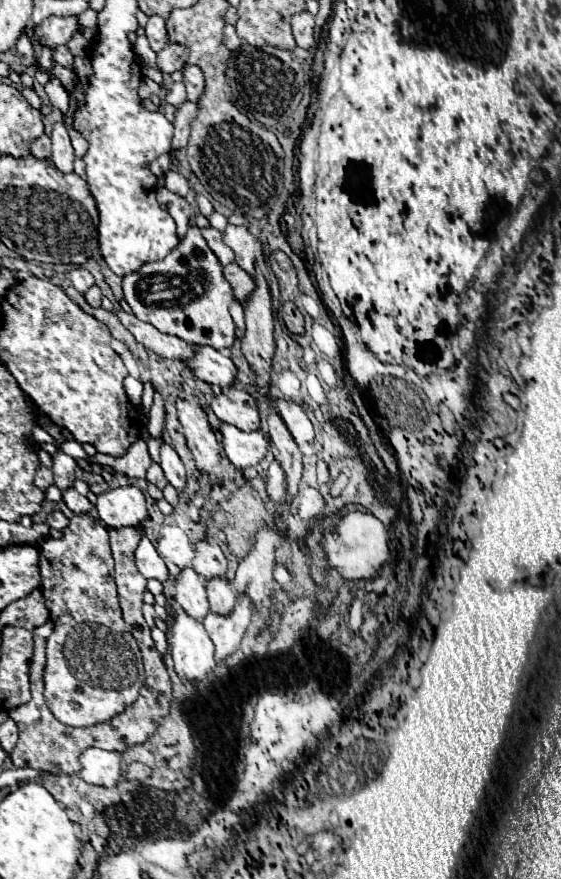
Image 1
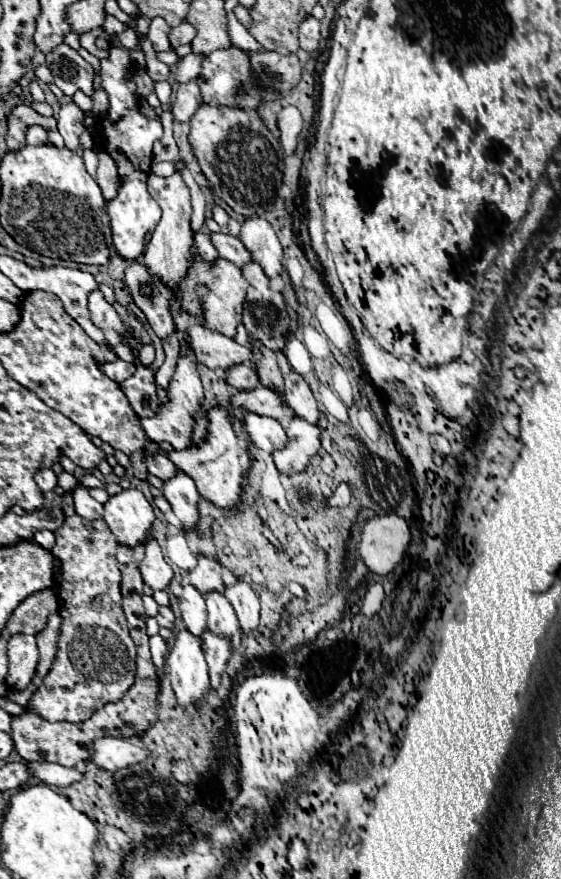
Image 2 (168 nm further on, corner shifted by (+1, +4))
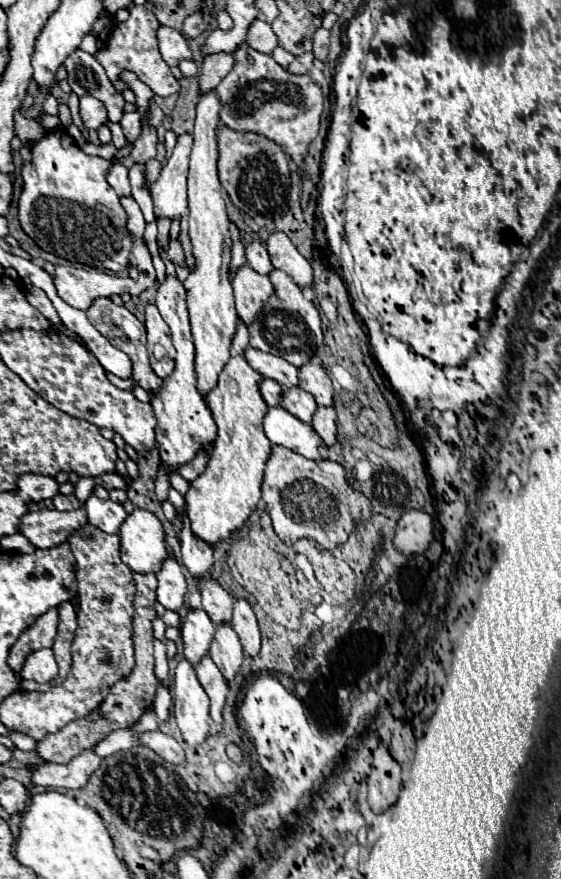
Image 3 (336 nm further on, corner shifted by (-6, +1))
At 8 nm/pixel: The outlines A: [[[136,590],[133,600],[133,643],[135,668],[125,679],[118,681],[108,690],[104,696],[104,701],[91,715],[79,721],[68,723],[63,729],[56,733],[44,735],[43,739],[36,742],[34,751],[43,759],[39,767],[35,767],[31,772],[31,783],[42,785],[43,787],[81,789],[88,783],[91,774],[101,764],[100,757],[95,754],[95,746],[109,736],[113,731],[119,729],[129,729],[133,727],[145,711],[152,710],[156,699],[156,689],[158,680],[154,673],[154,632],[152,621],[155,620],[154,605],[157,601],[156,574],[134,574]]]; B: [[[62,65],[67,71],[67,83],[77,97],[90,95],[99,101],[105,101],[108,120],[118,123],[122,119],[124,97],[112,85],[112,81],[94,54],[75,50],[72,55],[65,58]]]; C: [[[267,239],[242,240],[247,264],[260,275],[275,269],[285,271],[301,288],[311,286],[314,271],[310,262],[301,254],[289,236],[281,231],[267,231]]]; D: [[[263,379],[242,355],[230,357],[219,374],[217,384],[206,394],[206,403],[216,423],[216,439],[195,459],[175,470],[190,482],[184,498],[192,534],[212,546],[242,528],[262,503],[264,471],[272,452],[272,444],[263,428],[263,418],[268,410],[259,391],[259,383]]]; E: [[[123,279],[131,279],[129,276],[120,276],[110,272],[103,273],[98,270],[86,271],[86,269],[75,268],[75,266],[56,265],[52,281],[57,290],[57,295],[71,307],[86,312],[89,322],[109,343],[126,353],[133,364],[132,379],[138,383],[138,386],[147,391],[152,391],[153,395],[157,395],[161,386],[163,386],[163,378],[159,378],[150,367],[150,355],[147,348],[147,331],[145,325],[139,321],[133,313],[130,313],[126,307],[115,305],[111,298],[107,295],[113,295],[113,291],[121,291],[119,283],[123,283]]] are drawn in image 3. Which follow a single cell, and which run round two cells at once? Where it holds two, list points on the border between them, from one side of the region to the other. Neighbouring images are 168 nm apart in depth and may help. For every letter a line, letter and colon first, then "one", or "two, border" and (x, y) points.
A: two, border (93, 751), (83, 751), (63, 763), (43, 762)
B: one
C: two, border (263, 239), (268, 258), (274, 267)
D: two, border (212, 446), (204, 468), (190, 482)
E: two, border (107, 297), (98, 297), (86, 311)

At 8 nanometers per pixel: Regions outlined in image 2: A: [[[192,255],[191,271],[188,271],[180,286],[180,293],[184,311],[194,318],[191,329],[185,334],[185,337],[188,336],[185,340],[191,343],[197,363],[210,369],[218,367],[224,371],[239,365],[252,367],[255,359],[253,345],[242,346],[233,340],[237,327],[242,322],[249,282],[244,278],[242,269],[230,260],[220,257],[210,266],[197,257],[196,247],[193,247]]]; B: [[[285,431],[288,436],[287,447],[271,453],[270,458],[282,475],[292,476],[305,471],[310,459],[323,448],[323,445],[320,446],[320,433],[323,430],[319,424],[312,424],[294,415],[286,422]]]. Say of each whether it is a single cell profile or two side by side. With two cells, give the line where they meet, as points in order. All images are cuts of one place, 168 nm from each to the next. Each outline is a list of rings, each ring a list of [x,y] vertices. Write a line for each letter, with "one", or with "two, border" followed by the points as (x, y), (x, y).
A: two, border (194, 322), (196, 321), (209, 329), (219, 331), (232, 338)
B: one

